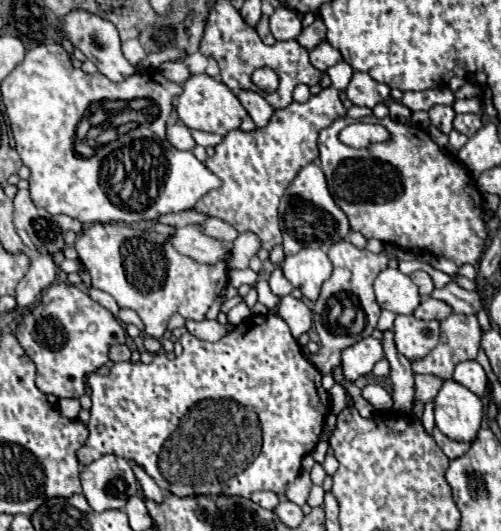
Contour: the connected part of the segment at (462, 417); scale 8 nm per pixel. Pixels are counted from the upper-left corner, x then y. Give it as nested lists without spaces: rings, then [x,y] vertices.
[[[446,379],[440,393],[436,395],[436,427],[452,441],[474,443],[478,437],[482,419],[484,419],[484,401],[472,391],[468,391],[464,385],[456,383],[454,379]]]

